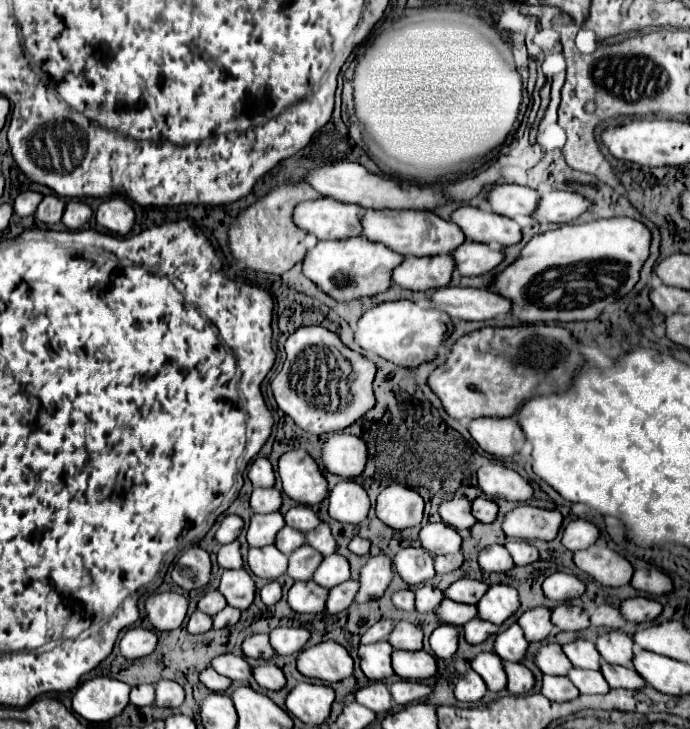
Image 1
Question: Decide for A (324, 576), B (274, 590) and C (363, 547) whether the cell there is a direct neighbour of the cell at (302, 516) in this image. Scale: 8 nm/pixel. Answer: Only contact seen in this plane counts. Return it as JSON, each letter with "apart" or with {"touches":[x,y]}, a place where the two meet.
{"A":"apart","B":"apart","C":"apart"}

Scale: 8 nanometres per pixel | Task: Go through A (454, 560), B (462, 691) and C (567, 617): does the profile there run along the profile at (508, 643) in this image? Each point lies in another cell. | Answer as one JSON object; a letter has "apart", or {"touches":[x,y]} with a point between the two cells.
{"A":"apart","B":"apart","C":"apart"}

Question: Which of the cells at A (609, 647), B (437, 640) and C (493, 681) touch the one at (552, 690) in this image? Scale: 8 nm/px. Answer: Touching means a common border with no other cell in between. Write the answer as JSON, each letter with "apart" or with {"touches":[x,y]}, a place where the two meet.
{"A":"apart","B":"apart","C":"apart"}

